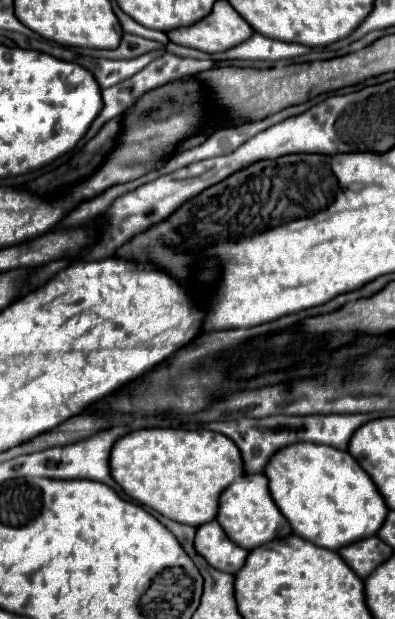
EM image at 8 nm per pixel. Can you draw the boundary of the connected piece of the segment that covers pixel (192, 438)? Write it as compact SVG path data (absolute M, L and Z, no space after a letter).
M149 428L149 430L137 430L121 440L115 442L109 458L111 476L115 482L125 490L127 496L139 500L141 504L157 510L159 514L199 528L199 524L207 524L209 520L215 520L219 514L219 496L227 488L227 484L233 484L237 478L241 478L243 472L243 458L239 456L239 450L235 448L235 442L223 434L215 434L211 430L183 430L183 428Z

